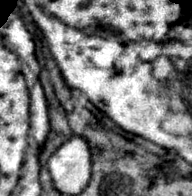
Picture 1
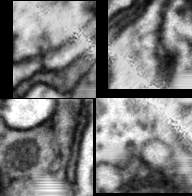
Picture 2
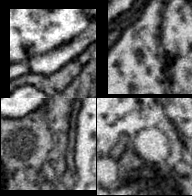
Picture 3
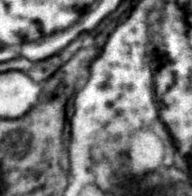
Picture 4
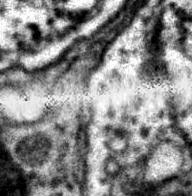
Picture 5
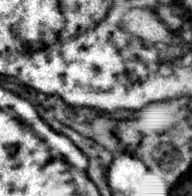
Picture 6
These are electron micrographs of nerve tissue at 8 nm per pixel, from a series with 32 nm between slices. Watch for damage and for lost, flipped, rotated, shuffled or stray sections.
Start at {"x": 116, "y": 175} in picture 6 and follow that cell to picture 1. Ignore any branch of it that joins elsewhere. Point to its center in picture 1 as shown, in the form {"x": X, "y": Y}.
{"x": 71, "y": 164}

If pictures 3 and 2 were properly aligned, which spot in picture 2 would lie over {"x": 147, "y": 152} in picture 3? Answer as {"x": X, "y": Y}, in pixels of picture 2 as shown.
{"x": 154, "y": 162}

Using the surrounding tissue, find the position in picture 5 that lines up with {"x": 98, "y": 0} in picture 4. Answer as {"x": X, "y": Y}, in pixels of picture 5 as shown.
{"x": 97, "y": 8}

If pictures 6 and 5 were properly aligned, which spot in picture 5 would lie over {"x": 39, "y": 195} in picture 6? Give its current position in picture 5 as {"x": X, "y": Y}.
{"x": 6, "y": 18}

